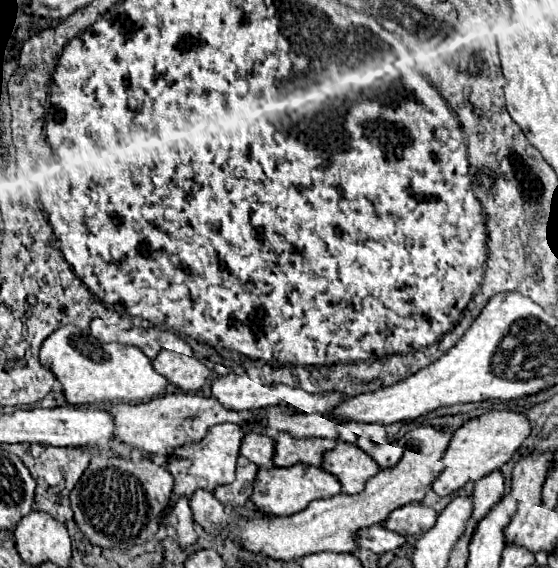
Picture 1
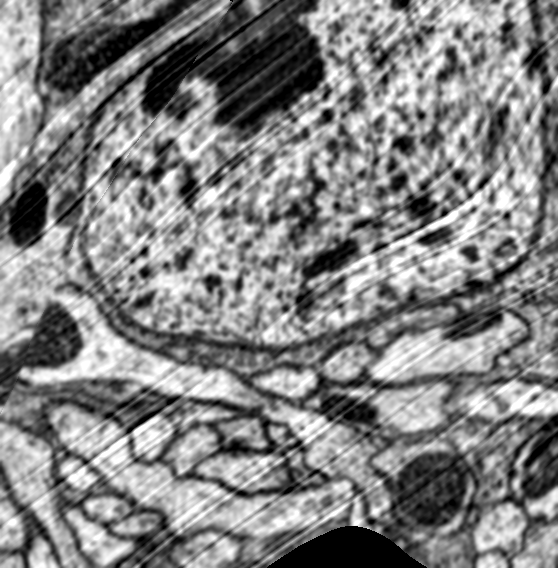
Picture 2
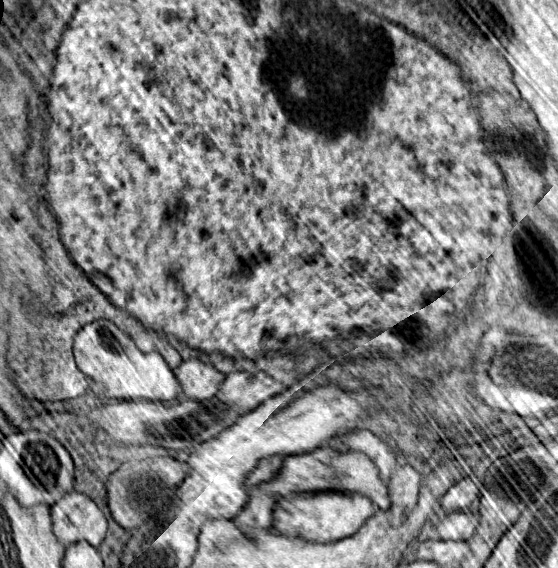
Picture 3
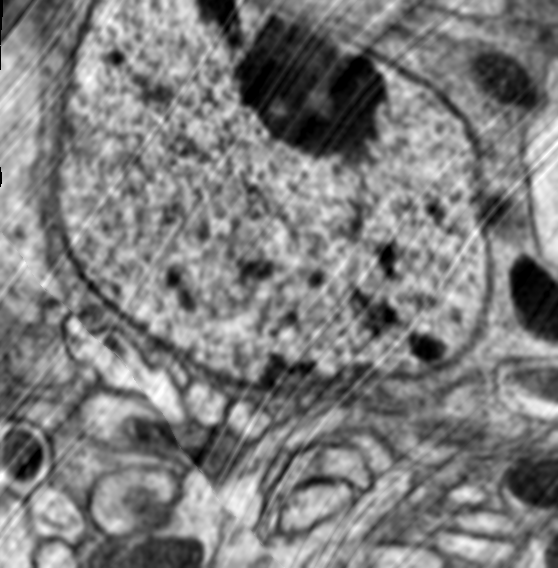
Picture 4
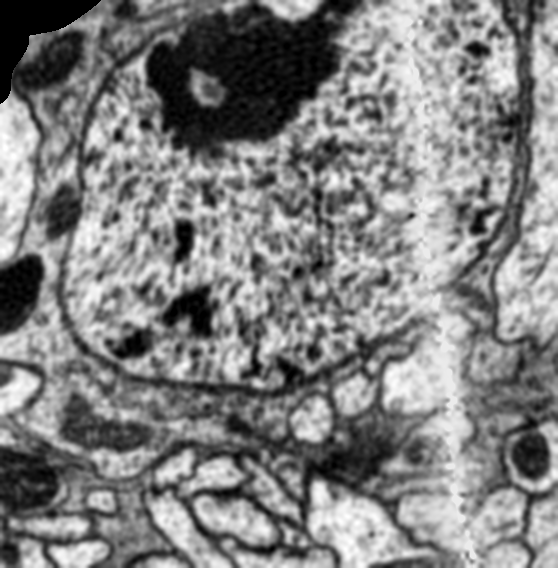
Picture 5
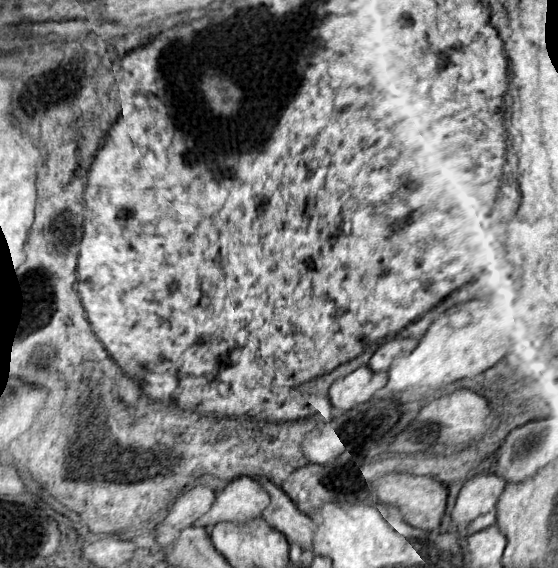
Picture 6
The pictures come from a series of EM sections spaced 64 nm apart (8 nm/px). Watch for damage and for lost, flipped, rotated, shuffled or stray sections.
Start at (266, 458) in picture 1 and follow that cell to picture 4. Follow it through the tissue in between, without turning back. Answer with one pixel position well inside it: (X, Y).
(280, 462)

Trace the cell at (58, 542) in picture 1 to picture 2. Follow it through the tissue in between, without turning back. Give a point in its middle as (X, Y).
(502, 526)

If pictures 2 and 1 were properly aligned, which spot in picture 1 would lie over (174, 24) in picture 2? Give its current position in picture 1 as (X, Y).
(397, 16)

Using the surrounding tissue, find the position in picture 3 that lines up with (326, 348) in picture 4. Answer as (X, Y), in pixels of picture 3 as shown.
(320, 314)

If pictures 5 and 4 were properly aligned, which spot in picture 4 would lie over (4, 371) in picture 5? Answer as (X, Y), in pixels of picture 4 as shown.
(544, 378)

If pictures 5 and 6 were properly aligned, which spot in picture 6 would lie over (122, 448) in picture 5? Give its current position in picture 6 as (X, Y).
(134, 481)

